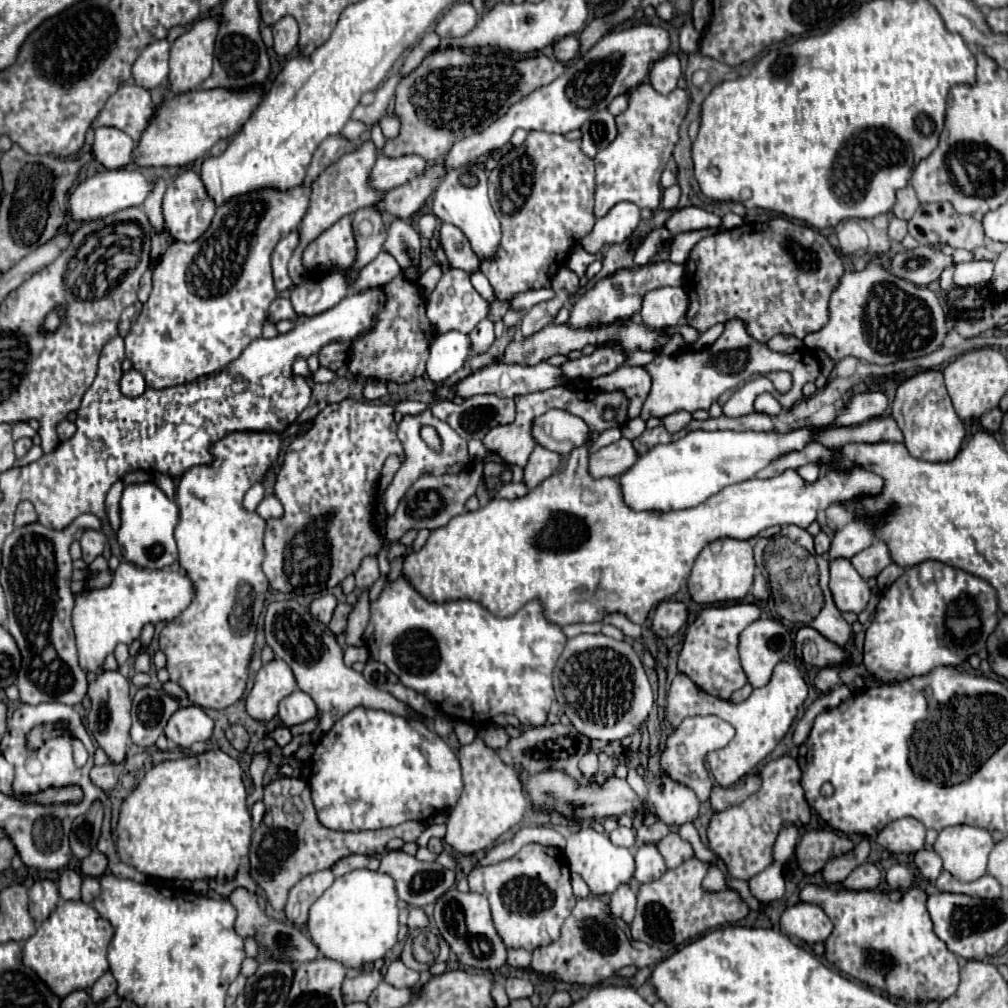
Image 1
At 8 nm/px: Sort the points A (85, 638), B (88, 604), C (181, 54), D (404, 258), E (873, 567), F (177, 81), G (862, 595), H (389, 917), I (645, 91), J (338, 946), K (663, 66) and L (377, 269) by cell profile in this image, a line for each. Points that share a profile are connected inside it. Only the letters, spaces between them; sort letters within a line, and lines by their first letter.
A B
C F
D
E
G
H J
I
K
L

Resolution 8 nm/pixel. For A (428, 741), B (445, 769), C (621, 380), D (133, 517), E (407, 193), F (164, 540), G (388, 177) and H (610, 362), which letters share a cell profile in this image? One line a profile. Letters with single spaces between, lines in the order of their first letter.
A B
C
D F
E
G
H

